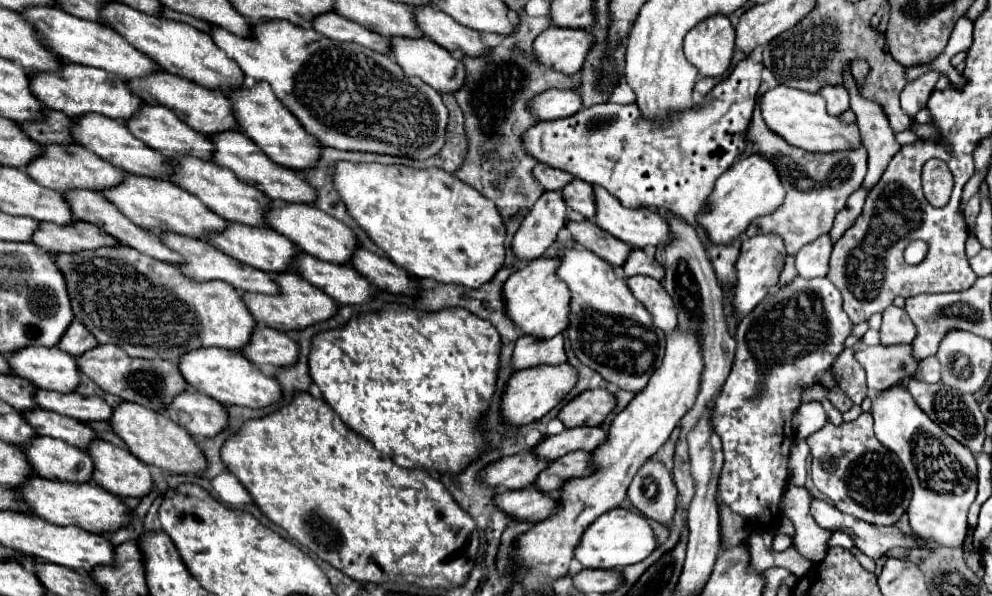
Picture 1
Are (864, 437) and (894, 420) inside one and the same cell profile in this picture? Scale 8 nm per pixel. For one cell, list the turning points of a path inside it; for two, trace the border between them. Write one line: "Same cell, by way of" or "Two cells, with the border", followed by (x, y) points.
Two cells, with the border (870, 413), (873, 418), (873, 429), (876, 438), (886, 448), (889, 448), (898, 455), (908, 473), (913, 490), (910, 503)

